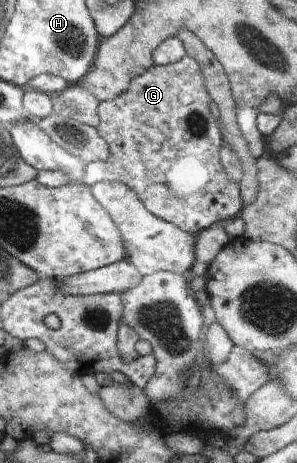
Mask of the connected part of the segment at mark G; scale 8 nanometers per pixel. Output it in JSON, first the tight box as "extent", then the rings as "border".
{"extent":[82,55,244,236],"border":[[[186,55],[174,64],[153,64],[130,82],[124,94],[99,102],[100,124],[97,131],[110,148],[112,162],[87,164],[82,182],[90,188],[98,182],[124,182],[138,194],[148,212],[193,236],[216,222],[238,217],[244,204],[239,184],[228,178],[220,160],[223,143],[221,125],[210,111],[210,101],[202,70],[191,56]]]}

